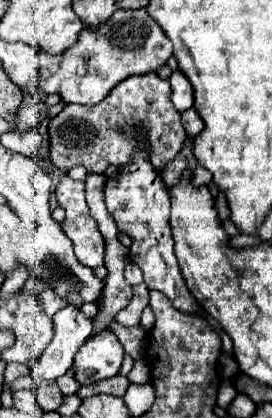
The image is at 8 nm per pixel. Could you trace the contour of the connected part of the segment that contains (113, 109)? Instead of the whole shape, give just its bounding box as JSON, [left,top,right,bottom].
[49,72,187,174]

